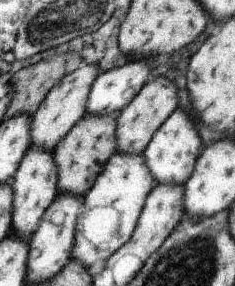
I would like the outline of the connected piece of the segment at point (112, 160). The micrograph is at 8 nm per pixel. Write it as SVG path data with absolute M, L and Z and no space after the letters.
M115 151L105 162L93 185L83 196L82 212L78 215L71 258L88 268L96 259L106 260L122 246L136 226L144 199L152 190L154 180L141 153Z

